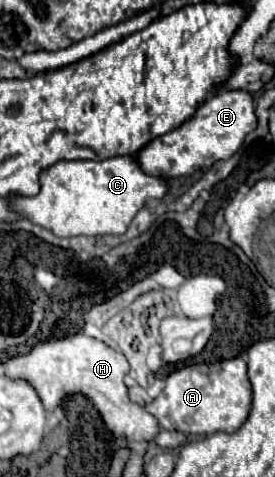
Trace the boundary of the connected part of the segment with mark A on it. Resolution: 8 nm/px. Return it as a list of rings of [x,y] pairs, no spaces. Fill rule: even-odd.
[[[237,356],[213,364],[195,364],[175,370],[169,374],[163,392],[145,408],[157,418],[163,430],[177,430],[183,434],[235,432],[249,416],[251,398],[247,362]]]

